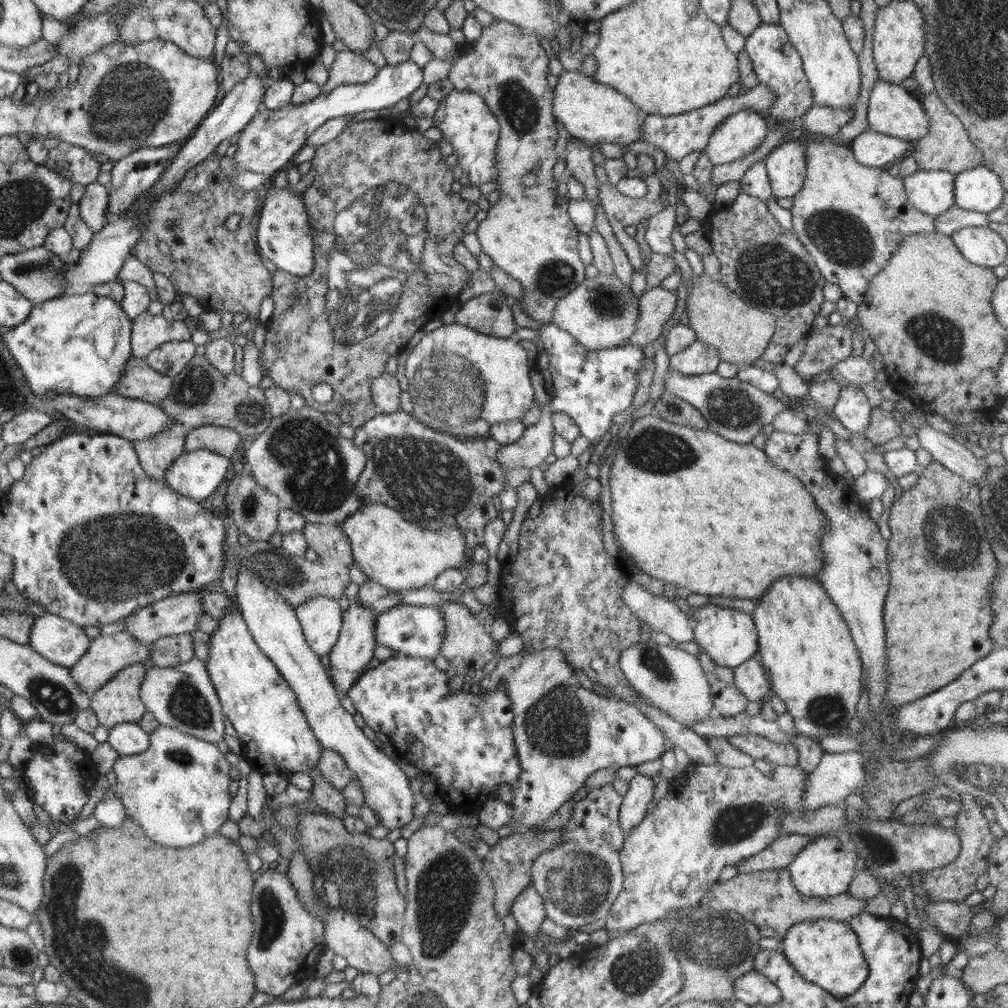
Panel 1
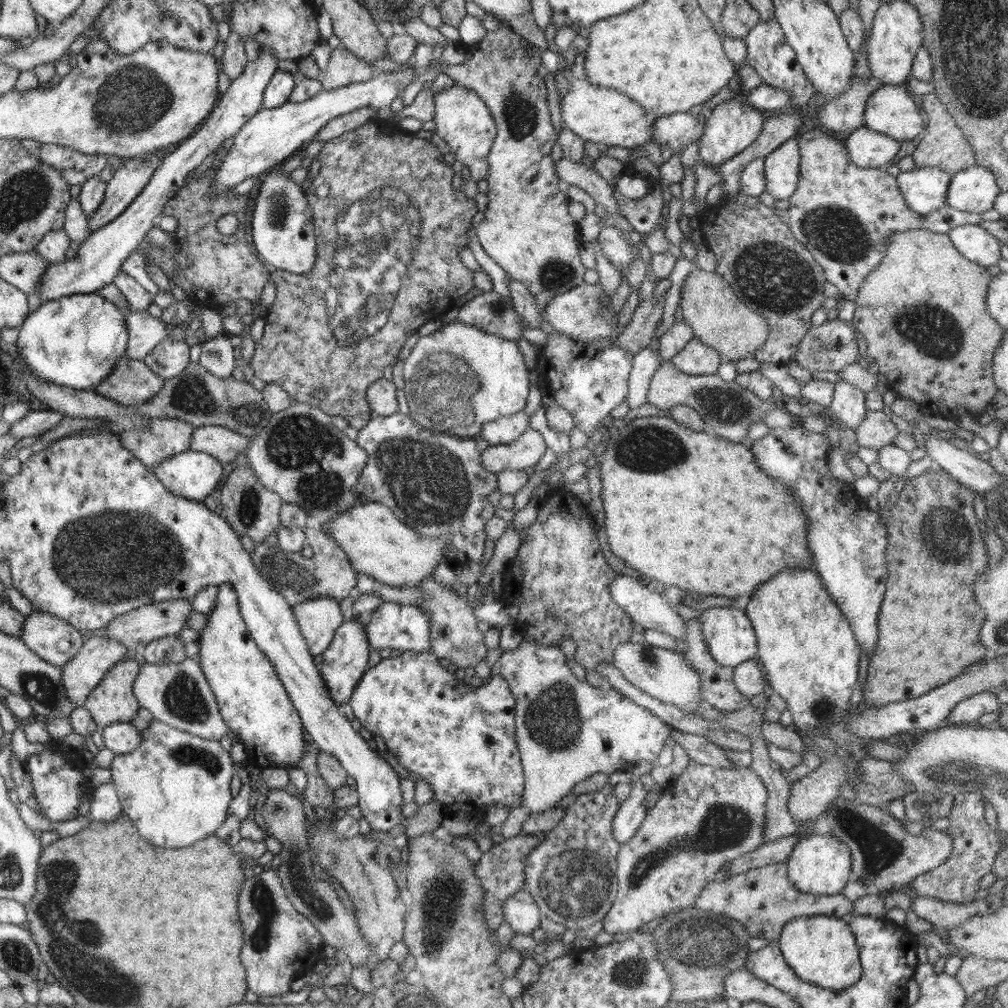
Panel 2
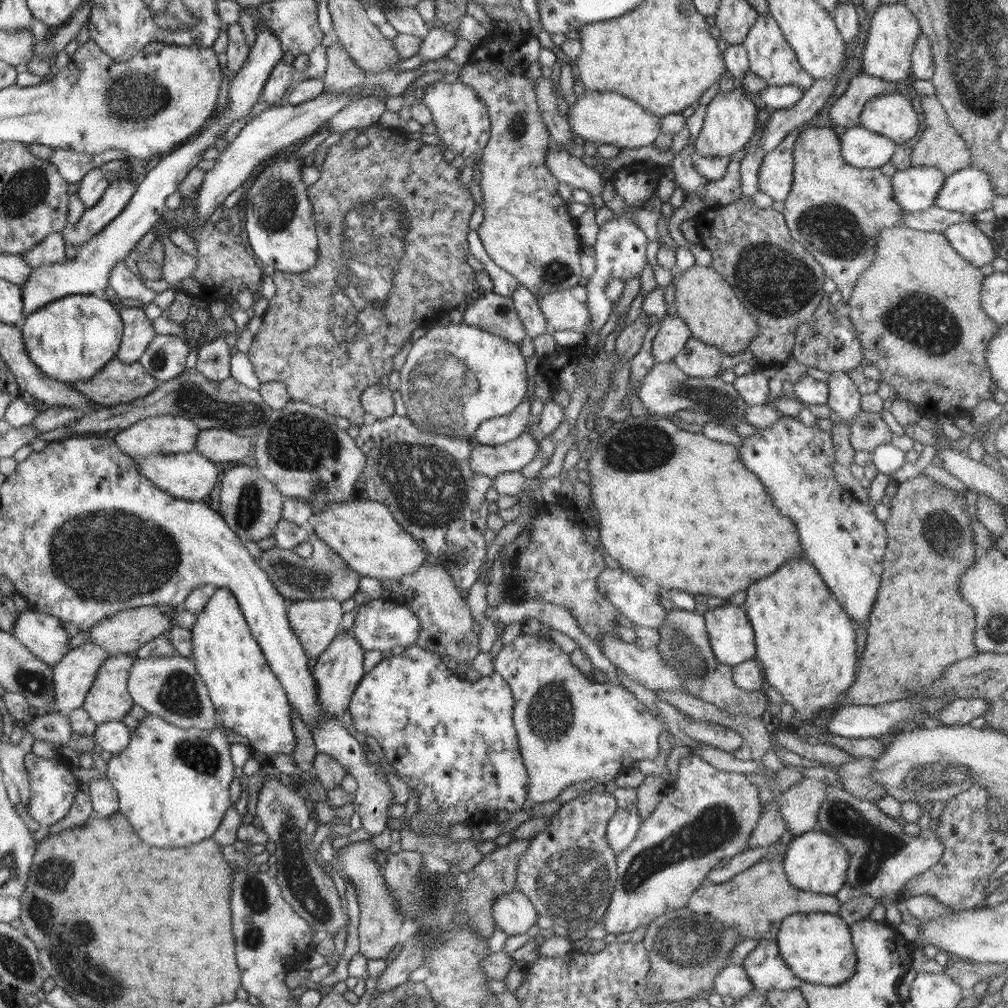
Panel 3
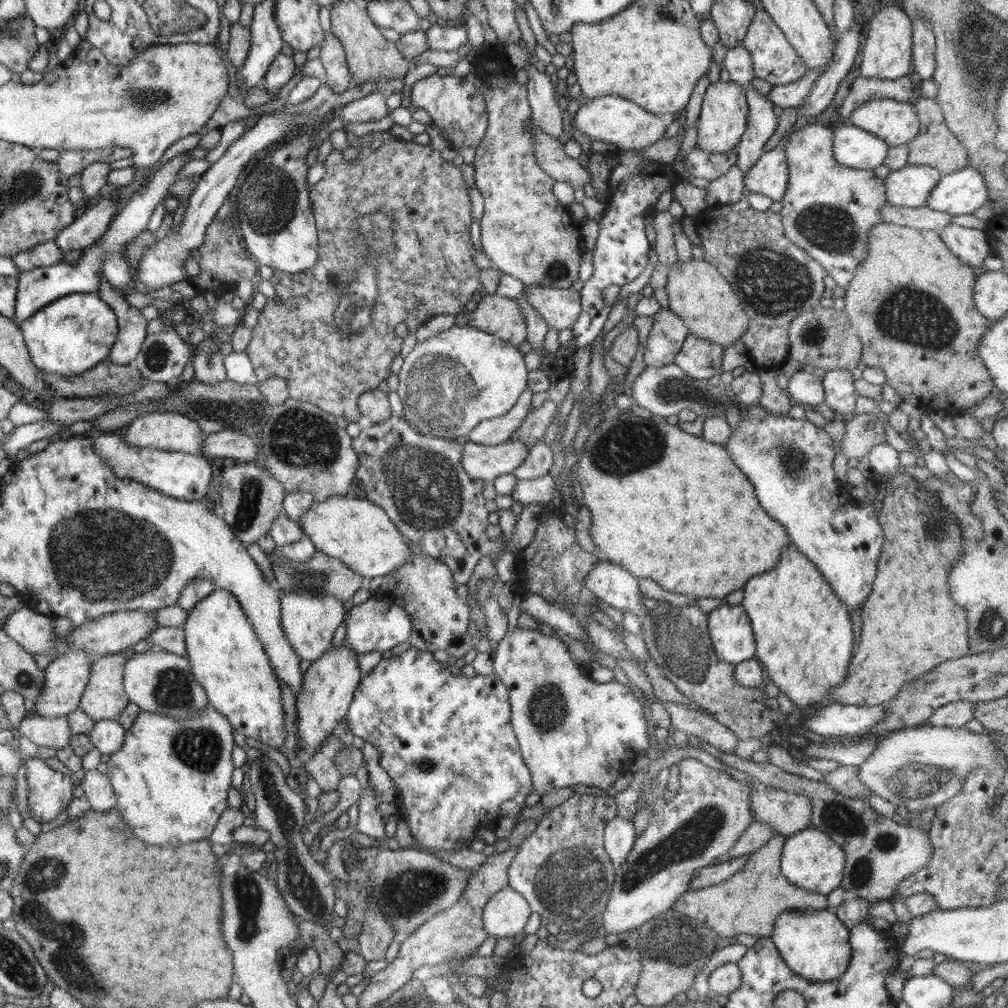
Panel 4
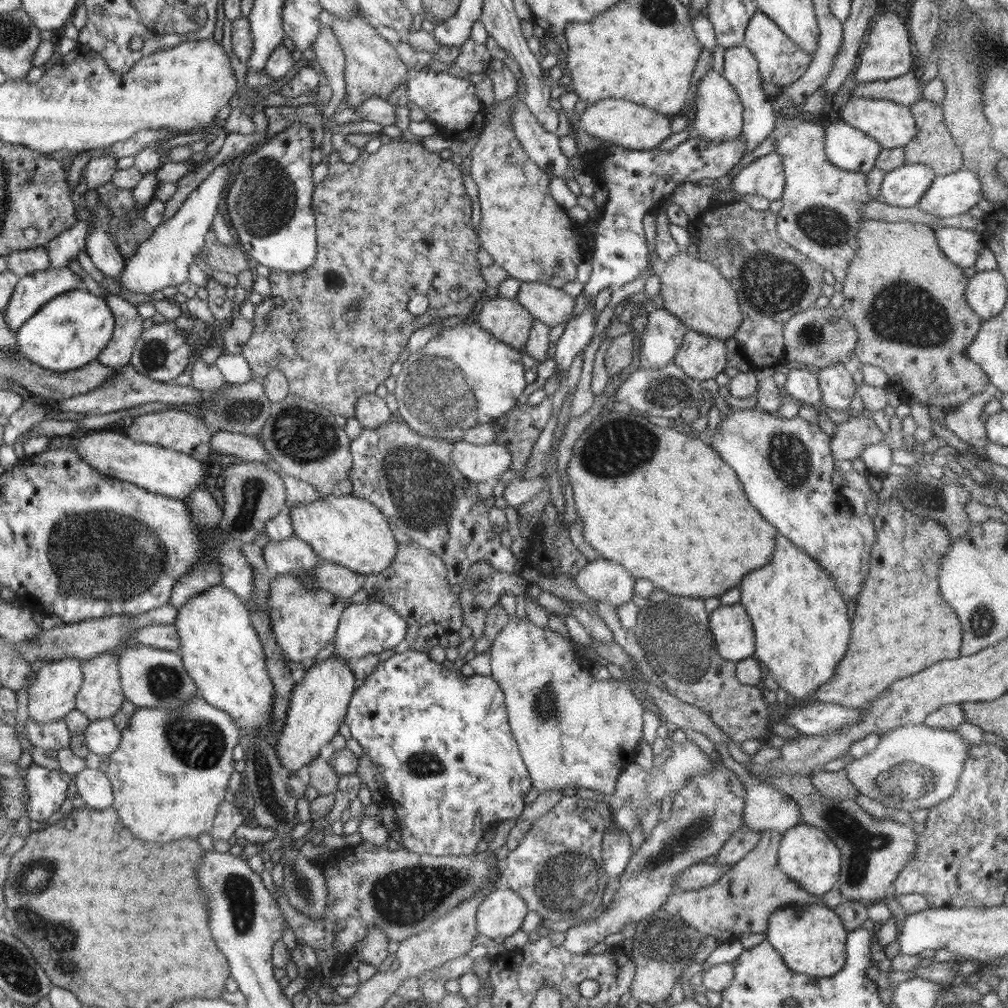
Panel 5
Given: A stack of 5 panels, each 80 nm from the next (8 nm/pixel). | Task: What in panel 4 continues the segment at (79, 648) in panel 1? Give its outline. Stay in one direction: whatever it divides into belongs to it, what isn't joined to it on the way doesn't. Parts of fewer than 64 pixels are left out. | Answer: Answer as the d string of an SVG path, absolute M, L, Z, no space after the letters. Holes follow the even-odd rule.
M24 606L7 617L2 630L30 654L50 654L56 648L60 638L51 626L52 617Z

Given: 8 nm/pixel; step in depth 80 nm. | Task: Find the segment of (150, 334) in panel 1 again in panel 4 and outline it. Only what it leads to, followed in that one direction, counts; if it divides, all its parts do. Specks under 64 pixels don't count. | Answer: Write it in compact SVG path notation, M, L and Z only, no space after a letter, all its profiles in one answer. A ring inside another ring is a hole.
M100 276L100 287L97 296L115 312L118 323L118 336L107 356L114 364L129 364L137 357L142 343L148 334L141 310L136 309L126 301L124 296L117 293L109 284L106 276Z

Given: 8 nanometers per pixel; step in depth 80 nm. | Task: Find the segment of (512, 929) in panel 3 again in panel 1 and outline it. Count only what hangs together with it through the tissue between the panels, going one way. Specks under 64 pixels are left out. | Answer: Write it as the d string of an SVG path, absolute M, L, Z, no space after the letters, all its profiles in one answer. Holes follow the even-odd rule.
M529 885L512 901L509 914L512 914L520 931L535 939L542 921L547 917L544 912L543 898Z

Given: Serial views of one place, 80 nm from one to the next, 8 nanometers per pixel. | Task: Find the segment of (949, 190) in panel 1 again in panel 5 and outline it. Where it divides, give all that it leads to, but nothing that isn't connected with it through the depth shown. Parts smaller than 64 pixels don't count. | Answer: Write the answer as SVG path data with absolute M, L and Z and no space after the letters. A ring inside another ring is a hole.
M905 164L888 171L879 194L890 206L912 207L928 190L935 172L925 164Z

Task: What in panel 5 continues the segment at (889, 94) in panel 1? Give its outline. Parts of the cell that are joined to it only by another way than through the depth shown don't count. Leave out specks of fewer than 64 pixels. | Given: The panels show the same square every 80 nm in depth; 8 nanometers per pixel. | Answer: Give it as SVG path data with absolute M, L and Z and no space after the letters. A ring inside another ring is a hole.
M852 97L846 102L844 109L841 111L842 121L861 130L864 134L867 134L870 138L876 140L882 149L906 147L917 133L915 118L910 112L909 107L896 104L891 100Z

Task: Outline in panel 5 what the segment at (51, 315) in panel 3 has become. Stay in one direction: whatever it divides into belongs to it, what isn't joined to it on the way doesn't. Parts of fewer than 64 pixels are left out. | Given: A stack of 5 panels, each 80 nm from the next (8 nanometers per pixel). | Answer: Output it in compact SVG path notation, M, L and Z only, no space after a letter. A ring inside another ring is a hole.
M84 288L68 290L46 301L15 334L19 352L42 368L66 372L82 368L105 349L115 327L115 318L104 298Z

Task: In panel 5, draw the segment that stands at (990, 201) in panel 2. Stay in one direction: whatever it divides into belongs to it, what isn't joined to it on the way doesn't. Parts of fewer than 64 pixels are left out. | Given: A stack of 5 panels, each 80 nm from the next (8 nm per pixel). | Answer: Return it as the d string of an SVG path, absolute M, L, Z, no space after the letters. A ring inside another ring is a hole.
M961 168L947 175L936 175L916 205L934 216L958 216L968 212L982 198L979 178Z

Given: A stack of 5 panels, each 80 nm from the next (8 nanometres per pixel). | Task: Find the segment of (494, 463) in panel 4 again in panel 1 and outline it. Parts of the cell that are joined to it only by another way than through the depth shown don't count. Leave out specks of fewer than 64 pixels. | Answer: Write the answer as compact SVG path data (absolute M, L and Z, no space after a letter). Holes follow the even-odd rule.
M550 403L545 404L541 417L512 444L502 445L496 453L496 460L504 468L534 468L545 463L546 457L553 453L552 436L556 433L552 424Z

